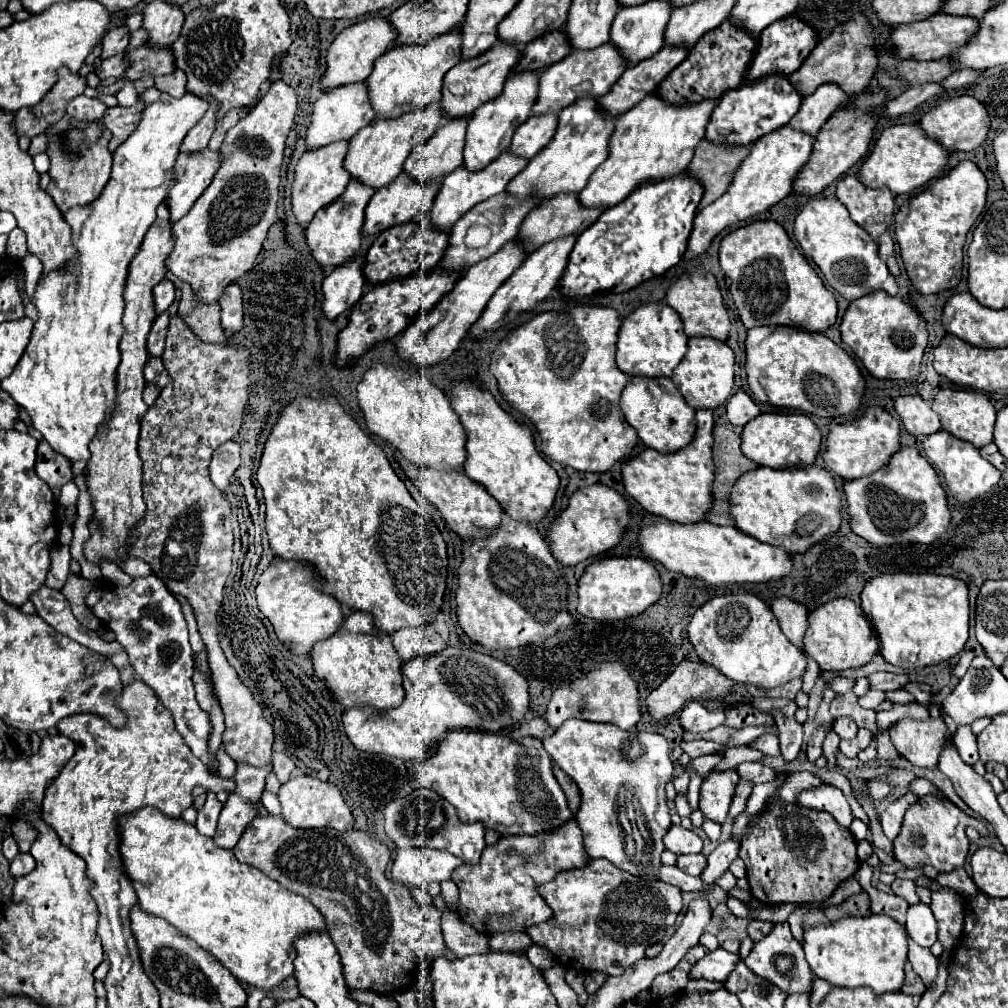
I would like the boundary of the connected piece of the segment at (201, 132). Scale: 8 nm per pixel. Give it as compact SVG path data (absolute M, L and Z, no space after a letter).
M208 99L208 101L210 101L210 111L204 115L204 119L200 119L188 131L188 135L184 137L184 141L180 145L182 153L200 153L200 151L204 151L208 147L208 139L210 139L210 135L214 131L214 111L218 107L218 105L214 105L212 99Z

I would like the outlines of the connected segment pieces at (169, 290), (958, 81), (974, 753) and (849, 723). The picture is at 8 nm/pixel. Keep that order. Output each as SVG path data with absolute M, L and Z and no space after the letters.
M162 279L156 287L154 287L154 307L156 307L156 315L162 315L170 303L174 301L174 293L176 287L170 279Z
M960 69L960 71L954 71L950 77L946 77L942 83L946 89L956 89L956 87L974 83L980 75L982 75L982 71L976 71L976 69Z
M960 725L954 733L954 745L960 753L960 757L968 763L974 765L978 761L978 745L976 745L976 735L972 733L972 725Z
M838 717L832 725L832 731L840 737L840 739L854 739L858 733L858 725L854 723L852 717Z

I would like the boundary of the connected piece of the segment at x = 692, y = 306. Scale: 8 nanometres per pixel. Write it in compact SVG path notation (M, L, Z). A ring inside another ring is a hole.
M696 271L690 275L680 277L666 293L666 303L678 311L678 315L684 321L684 333L688 337L714 337L720 341L726 341L730 331L730 317L722 303L722 293L716 277L712 273Z

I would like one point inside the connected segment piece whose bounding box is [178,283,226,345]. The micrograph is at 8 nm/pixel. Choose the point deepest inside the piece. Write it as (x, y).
(204, 320)

